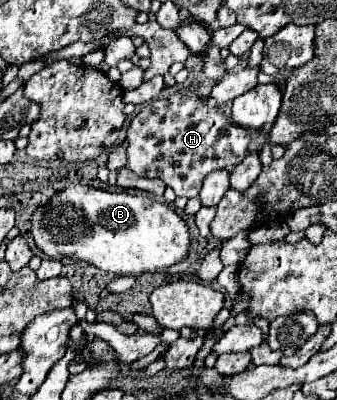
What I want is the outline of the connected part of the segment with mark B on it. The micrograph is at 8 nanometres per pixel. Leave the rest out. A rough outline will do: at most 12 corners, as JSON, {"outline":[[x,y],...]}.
{"outline":[[69,184],[31,214],[49,258],[113,274],[189,252],[179,214],[145,194]]}

